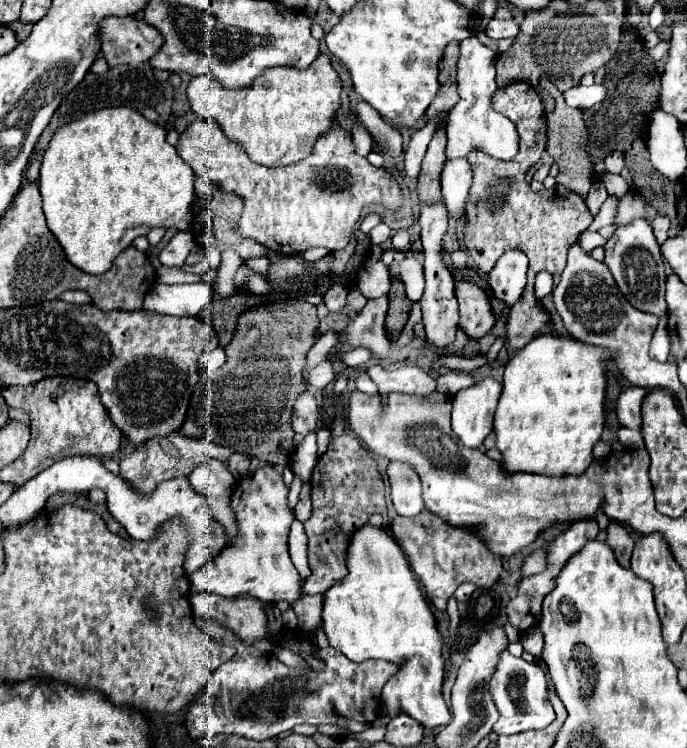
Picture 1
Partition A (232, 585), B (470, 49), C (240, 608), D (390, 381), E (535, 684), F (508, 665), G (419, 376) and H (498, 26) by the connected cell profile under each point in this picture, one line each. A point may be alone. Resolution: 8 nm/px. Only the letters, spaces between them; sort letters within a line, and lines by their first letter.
A
B
C
D G
E F
H

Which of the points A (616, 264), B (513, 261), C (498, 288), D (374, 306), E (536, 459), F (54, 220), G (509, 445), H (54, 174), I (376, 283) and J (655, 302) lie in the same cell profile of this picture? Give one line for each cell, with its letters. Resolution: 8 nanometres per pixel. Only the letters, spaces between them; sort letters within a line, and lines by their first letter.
A J
B C
D
E G
F H
I

